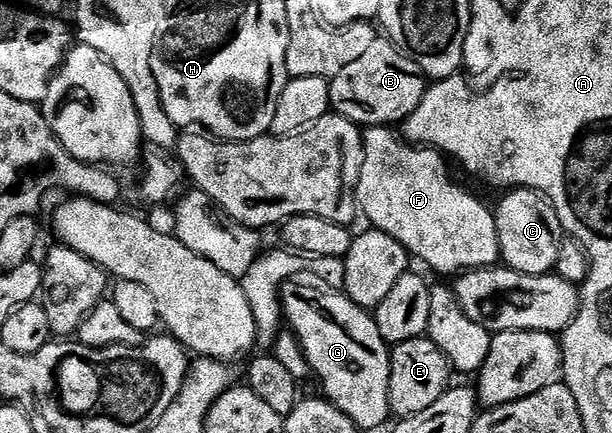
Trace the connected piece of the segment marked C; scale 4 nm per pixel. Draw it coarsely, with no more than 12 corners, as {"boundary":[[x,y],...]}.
{"boundary":[[531,187],[494,208],[502,262],[545,275],[565,242],[557,209]]}

